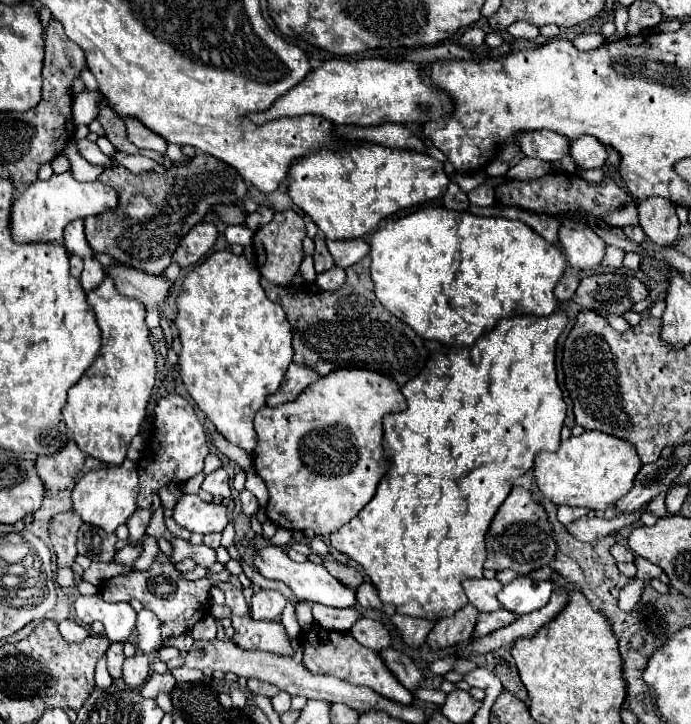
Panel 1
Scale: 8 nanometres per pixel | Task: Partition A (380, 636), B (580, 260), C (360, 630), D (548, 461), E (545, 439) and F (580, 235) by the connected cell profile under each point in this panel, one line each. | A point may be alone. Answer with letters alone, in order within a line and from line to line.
A C
B F
D
E

